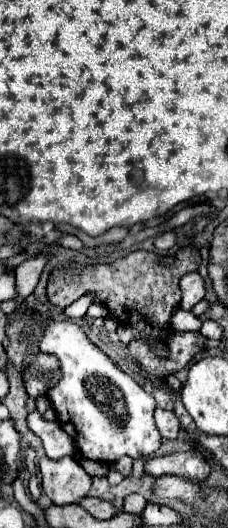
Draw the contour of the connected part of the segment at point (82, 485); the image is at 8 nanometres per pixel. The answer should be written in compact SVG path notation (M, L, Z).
M72 456L62 460L42 458L38 466L42 472L42 490L54 504L76 504L88 496L92 478Z

